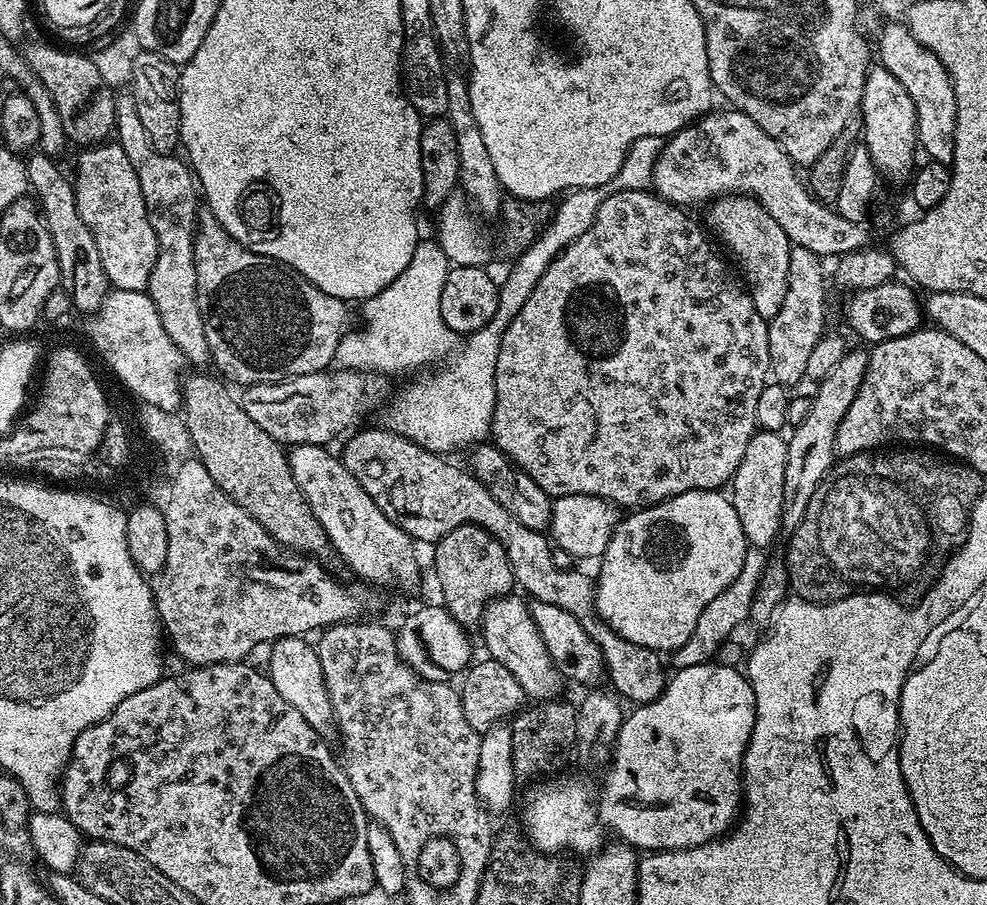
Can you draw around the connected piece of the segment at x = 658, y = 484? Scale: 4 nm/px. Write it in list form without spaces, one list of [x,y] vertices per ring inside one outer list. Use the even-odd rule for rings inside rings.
[[[623,188],[620,192],[612,192],[606,198],[606,202],[602,202],[602,206],[598,206],[598,214],[594,216],[594,222],[590,222],[590,230],[586,230],[586,234],[582,234],[582,238],[574,238],[574,242],[570,242],[570,246],[566,246],[564,251],[558,253],[554,262],[550,262],[550,266],[546,266],[546,274],[542,274],[542,278],[538,278],[538,286],[534,286],[534,290],[526,298],[526,306],[522,306],[522,310],[518,310],[518,314],[502,334],[498,359],[495,363],[495,410],[492,415],[490,436],[496,447],[507,453],[517,467],[530,474],[538,482],[538,486],[554,498],[564,497],[566,494],[590,494],[591,496],[601,496],[603,500],[610,500],[620,508],[626,506],[625,508],[639,510],[654,504],[661,504],[671,496],[686,494],[690,490],[706,490],[707,492],[720,490],[731,481],[732,475],[738,470],[738,462],[742,462],[742,453],[745,452],[750,438],[758,431],[754,418],[758,407],[758,394],[762,394],[765,384],[770,380],[768,321],[762,318],[762,314],[758,314],[758,310],[754,310],[754,302],[748,295],[747,287],[737,277],[736,281],[728,273],[727,266],[720,261],[719,254],[712,249],[712,244],[704,237],[703,230],[684,212],[687,211],[683,207],[671,204],[669,200],[663,200],[652,190],[639,192]]]

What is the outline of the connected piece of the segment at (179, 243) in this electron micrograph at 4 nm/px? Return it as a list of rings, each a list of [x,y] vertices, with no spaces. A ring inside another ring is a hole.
[[[121,91],[116,98],[115,143],[126,150],[134,174],[138,174],[138,186],[142,186],[142,198],[146,202],[146,214],[154,234],[158,238],[158,258],[150,274],[147,294],[166,326],[166,334],[184,355],[185,361],[192,364],[208,364],[208,343],[202,314],[198,310],[196,287],[198,274],[194,270],[194,242],[198,223],[198,181],[189,165],[179,155],[160,152],[150,142],[142,122],[138,119],[138,106],[134,106],[131,91]]]

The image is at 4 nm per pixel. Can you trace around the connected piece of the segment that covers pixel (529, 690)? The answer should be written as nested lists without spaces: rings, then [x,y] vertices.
[[[516,595],[497,596],[484,607],[484,619],[478,628],[484,631],[484,648],[488,651],[485,653],[506,666],[514,678],[518,678],[518,686],[522,686],[529,701],[555,700],[563,693],[560,691],[566,687],[566,681],[554,666],[546,650],[546,642],[542,642],[542,634],[538,634],[538,626],[534,626],[534,618],[528,613],[525,597]]]

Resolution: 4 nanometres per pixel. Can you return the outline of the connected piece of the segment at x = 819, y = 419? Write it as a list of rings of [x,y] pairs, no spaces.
[[[853,347],[822,378],[816,385],[816,393],[811,393],[812,405],[806,418],[800,425],[791,429],[792,436],[787,437],[788,449],[786,450],[786,478],[782,486],[782,529],[785,533],[792,533],[802,522],[806,514],[806,506],[810,506],[810,498],[814,498],[814,490],[820,488],[820,484],[828,476],[837,459],[836,435],[838,426],[842,426],[842,418],[846,418],[846,410],[858,398],[858,390],[864,381],[864,375],[868,369],[868,352],[865,349]]]

